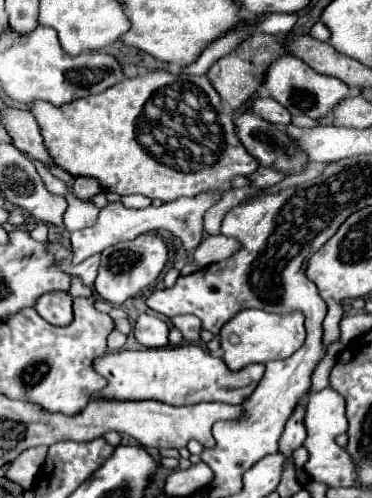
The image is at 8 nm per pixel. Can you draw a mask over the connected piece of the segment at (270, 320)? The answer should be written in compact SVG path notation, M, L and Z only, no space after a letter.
M243 309L233 319L229 319L229 323L223 325L219 341L225 351L223 361L233 371L239 371L251 363L267 363L267 359L269 361L287 359L289 355L303 347L305 341L303 315L299 311L291 311L289 315L277 315L261 309Z

